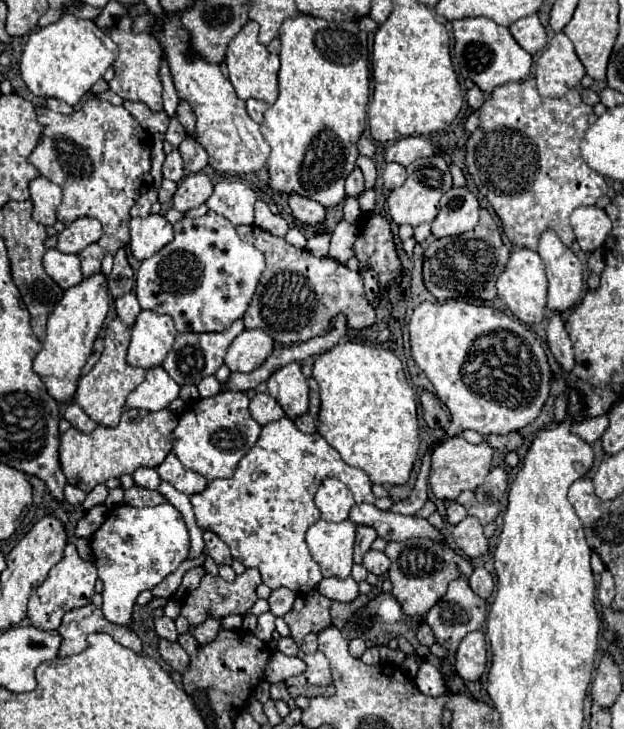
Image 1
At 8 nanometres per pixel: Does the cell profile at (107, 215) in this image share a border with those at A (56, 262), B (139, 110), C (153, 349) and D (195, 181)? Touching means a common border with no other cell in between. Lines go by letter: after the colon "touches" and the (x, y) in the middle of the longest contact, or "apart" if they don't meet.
A: apart
B: touches (136, 119)
C: apart
D: apart

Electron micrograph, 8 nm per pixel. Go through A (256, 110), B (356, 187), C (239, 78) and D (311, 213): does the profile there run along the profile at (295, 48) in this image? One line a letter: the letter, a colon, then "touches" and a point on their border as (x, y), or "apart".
A: touches (264, 114)
B: touches (345, 179)
C: touches (277, 81)
D: touches (309, 198)

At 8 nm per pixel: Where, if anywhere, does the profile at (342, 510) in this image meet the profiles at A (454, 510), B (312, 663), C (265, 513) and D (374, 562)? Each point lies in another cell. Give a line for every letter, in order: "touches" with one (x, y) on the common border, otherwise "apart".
A: apart
B: apart
C: touches (318, 486)
D: apart

